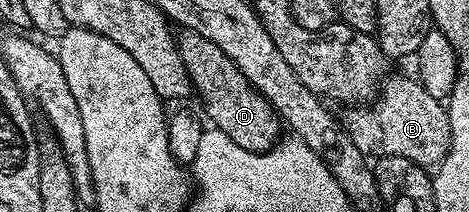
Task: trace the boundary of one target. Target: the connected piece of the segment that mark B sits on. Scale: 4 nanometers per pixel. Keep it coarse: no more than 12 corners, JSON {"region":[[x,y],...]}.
{"region":[[413,77],[388,80],[347,122],[377,157],[440,167],[453,140],[449,112]]}

